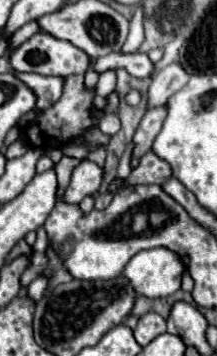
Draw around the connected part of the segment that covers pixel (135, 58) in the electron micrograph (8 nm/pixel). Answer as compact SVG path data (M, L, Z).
M111 53L111 55L103 55L103 57L95 57L91 61L91 67L97 73L105 73L107 69L125 69L129 75L133 77L149 77L153 63L149 61L149 57L145 53Z

